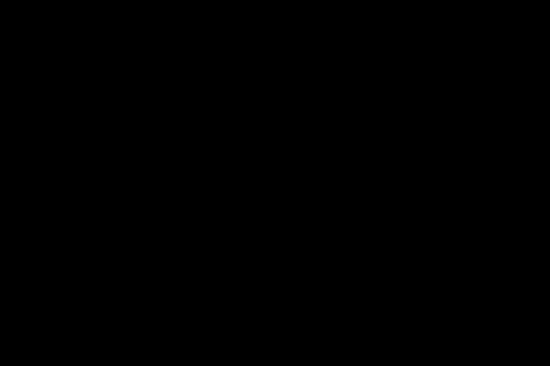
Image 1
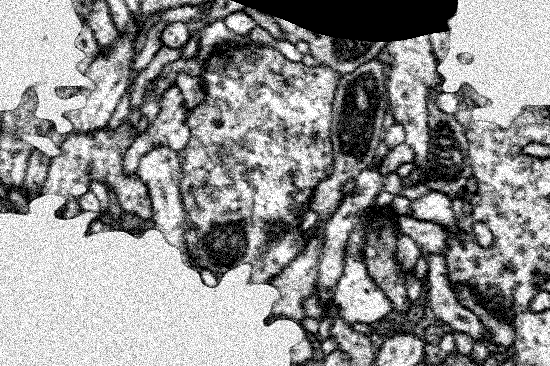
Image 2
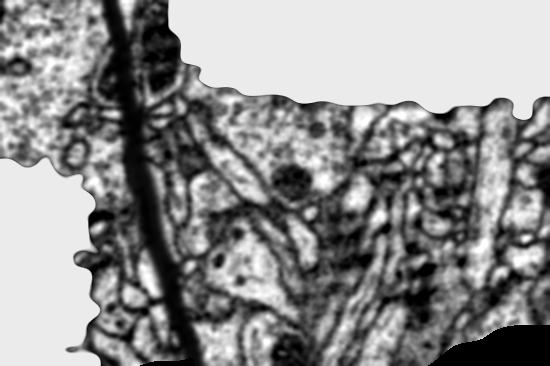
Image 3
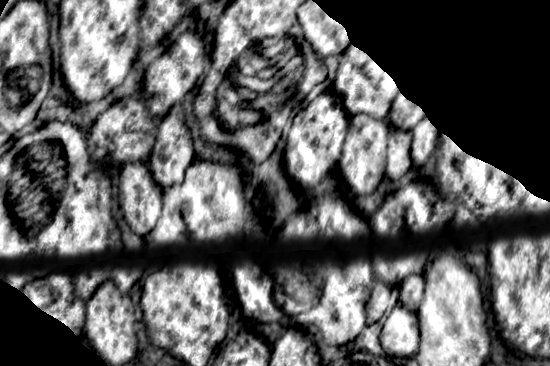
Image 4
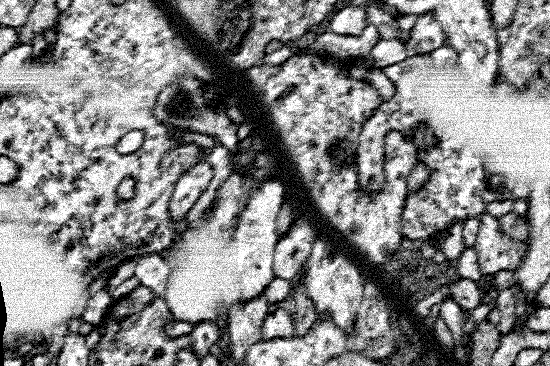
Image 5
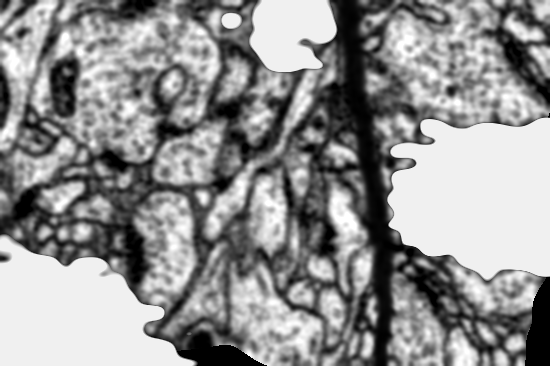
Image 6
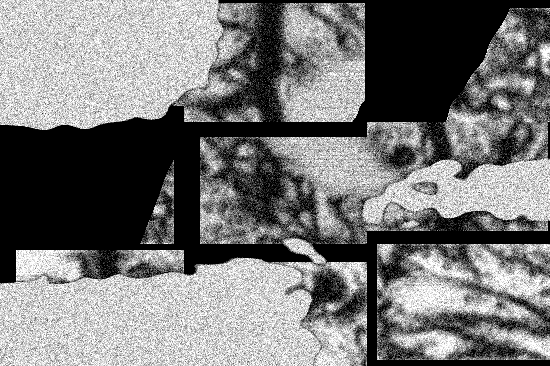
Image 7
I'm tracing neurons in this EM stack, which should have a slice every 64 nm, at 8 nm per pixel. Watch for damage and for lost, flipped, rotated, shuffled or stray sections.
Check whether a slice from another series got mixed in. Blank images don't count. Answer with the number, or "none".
4

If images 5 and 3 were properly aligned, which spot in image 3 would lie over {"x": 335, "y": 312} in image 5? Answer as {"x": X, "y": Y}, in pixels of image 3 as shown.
{"x": 251, "y": 282}

